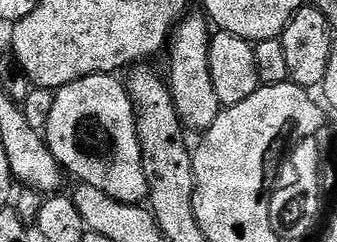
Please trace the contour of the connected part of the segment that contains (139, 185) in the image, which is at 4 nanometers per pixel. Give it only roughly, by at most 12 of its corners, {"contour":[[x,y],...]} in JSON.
{"contour":[[125,82],[55,90],[46,140],[65,174],[127,205],[147,198]]}

